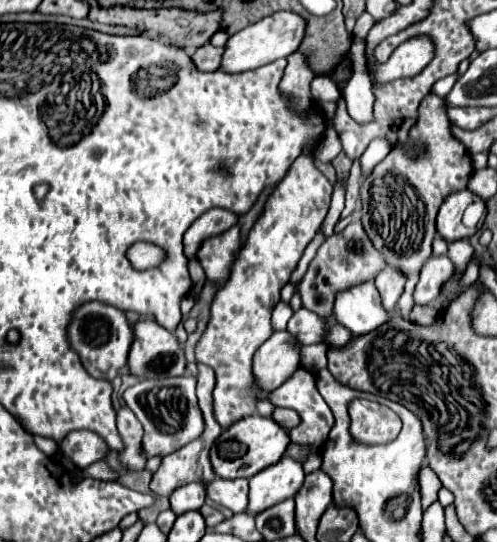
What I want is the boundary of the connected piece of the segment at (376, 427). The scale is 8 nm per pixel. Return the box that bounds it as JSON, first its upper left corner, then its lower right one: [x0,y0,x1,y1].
[349,399,401,445]

